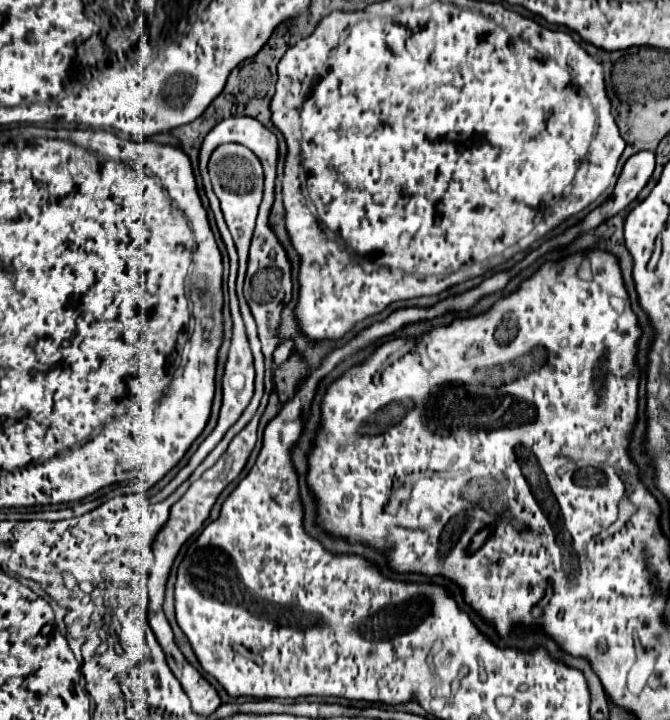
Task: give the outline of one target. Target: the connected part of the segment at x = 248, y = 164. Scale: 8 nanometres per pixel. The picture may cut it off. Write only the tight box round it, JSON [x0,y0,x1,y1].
[209,144,263,264]

